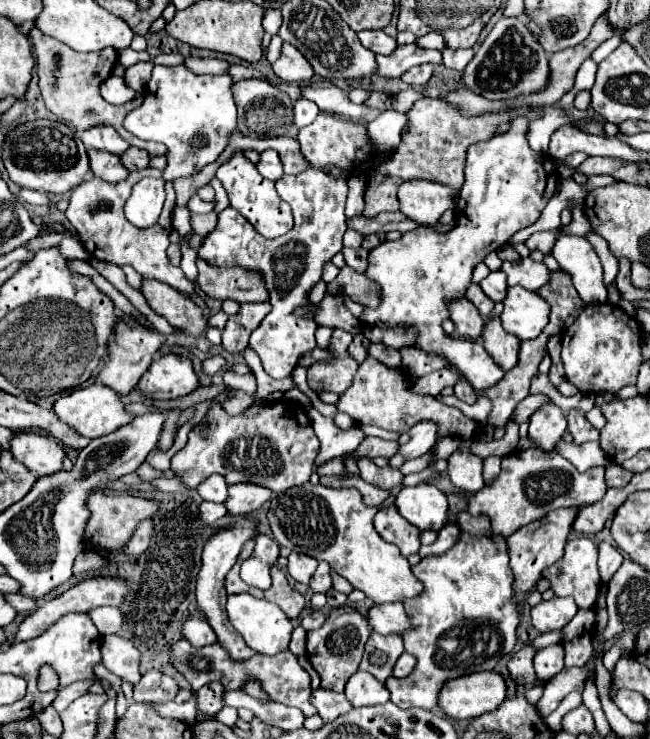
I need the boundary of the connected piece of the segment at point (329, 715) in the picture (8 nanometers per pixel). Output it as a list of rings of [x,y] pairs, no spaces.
[[[316,689],[310,697],[310,703],[318,709],[318,715],[328,723],[334,721],[336,717],[348,713],[352,709],[352,705],[346,701],[346,697],[342,693],[336,691],[328,691],[328,689]]]

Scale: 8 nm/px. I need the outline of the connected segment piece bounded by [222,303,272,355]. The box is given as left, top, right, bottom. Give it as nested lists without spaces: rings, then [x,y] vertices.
[[[248,303],[240,305],[240,311],[232,315],[222,333],[222,347],[226,353],[242,353],[248,347],[250,333],[270,313],[270,303]]]

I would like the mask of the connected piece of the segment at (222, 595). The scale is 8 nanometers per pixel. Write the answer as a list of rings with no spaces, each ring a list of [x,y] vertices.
[[[240,519],[236,523],[230,525],[230,529],[222,529],[220,533],[216,533],[214,537],[210,537],[210,541],[206,543],[204,547],[204,553],[202,553],[202,569],[198,573],[198,581],[196,581],[196,601],[198,601],[198,607],[200,611],[206,615],[210,627],[214,629],[214,633],[218,635],[220,639],[220,645],[228,651],[228,655],[234,659],[234,661],[248,661],[250,657],[258,655],[256,651],[252,651],[244,639],[240,639],[240,633],[230,625],[228,621],[228,615],[226,615],[226,609],[224,609],[224,603],[226,603],[226,591],[224,591],[224,575],[232,569],[232,565],[236,563],[236,557],[244,545],[244,541],[248,541],[250,537],[254,537],[254,527],[256,523],[252,519]]]

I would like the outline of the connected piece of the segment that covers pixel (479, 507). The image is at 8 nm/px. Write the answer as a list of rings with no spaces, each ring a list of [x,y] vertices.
[[[536,445],[524,451],[516,449],[514,453],[502,457],[502,469],[498,477],[468,497],[468,513],[486,513],[492,521],[492,529],[508,537],[524,523],[540,519],[548,511],[594,503],[604,497],[604,491],[604,467],[592,467],[580,473],[568,459],[560,457],[558,453],[548,453]]]

